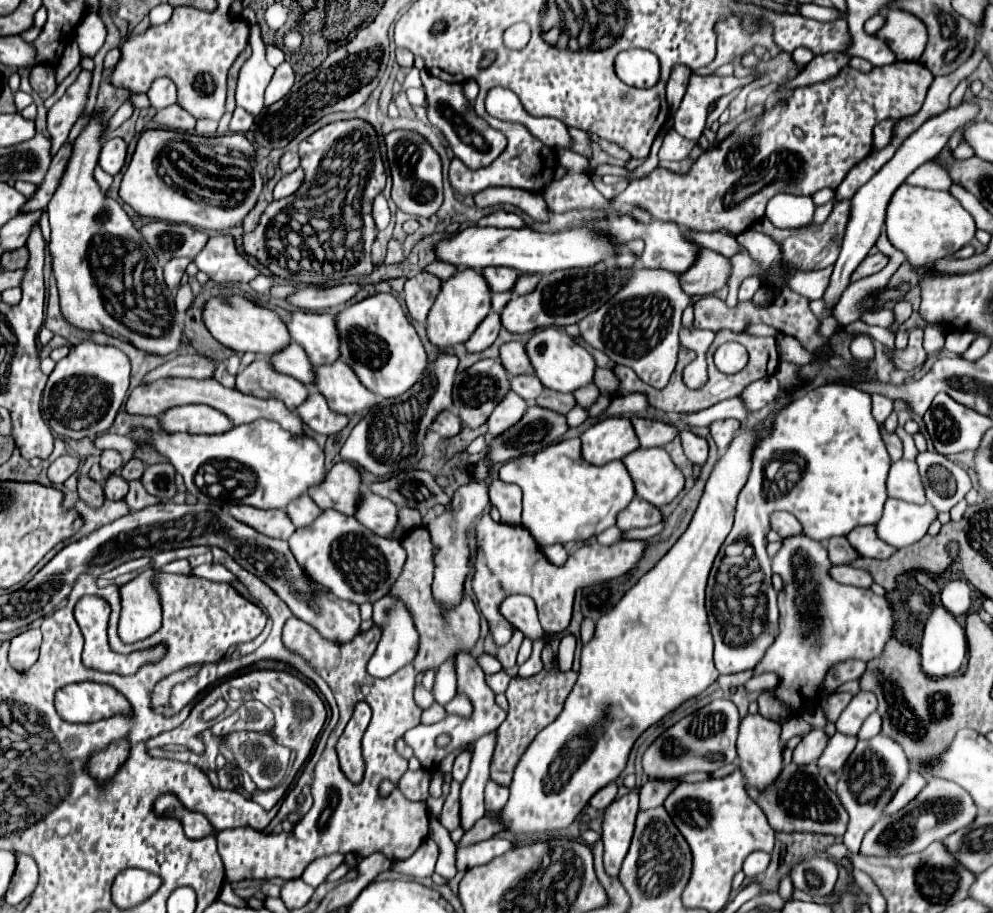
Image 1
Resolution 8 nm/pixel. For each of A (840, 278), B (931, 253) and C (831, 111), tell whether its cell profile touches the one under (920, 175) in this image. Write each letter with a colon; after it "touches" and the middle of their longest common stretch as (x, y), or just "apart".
A: touches (917, 168)
B: touches (925, 187)
C: apart

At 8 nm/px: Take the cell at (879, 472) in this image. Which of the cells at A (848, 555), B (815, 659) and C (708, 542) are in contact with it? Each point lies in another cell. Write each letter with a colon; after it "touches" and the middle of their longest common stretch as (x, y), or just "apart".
A: touches (834, 536)
B: touches (777, 632)
C: touches (747, 479)

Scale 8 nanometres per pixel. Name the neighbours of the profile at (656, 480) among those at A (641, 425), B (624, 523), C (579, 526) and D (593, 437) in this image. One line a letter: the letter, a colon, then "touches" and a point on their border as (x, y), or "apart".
A: touches (652, 447)
B: touches (648, 501)
C: touches (630, 476)
D: touches (631, 452)

